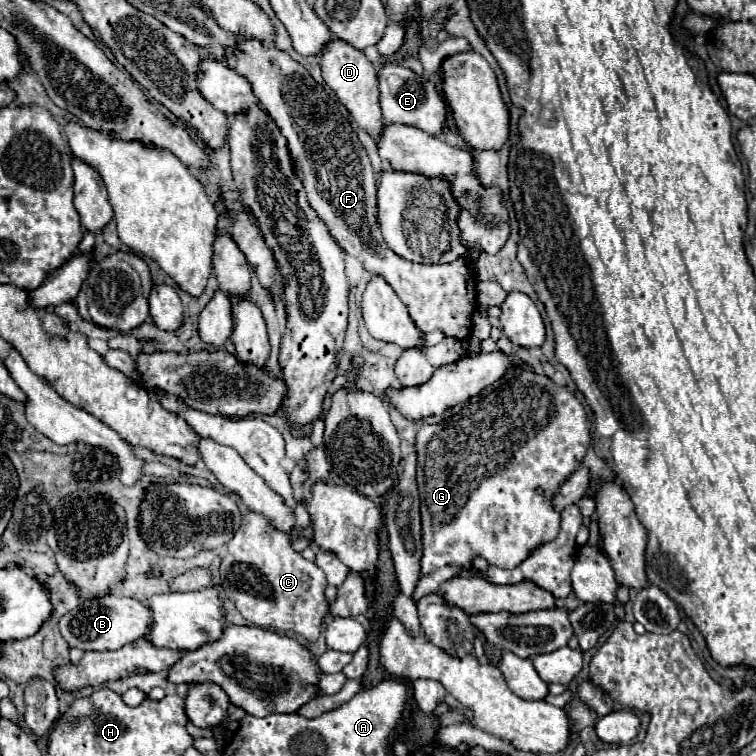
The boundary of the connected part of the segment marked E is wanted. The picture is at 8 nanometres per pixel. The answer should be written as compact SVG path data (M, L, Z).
M384 64L380 72L380 106L386 124L414 126L432 136L440 136L446 126L446 104L436 84L398 64Z

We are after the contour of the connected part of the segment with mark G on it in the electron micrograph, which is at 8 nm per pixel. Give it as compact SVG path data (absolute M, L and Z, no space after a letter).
M520 372L516 378L506 380L498 388L494 388L488 396L470 402L458 414L438 422L438 424L422 424L416 436L416 454L418 454L418 490L420 490L420 512L422 512L422 558L420 558L420 572L432 574L442 566L454 566L472 574L472 560L482 556L490 566L498 568L516 568L522 564L538 546L552 542L560 530L560 512L554 510L552 498L558 494L560 486L568 480L568 476L582 464L584 454L590 444L590 420L586 416L584 406L580 400L566 388L554 386L554 382L544 374L534 372Z

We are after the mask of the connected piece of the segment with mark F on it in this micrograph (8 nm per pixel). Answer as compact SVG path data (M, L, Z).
M240 38L224 62L250 82L258 102L288 140L296 176L304 182L308 202L326 222L340 248L356 256L368 272L388 280L420 332L440 330L444 336L468 338L476 306L476 278L470 274L468 262L456 258L450 264L414 264L384 244L376 210L376 176L368 154L326 90L286 52L268 48L256 38Z

